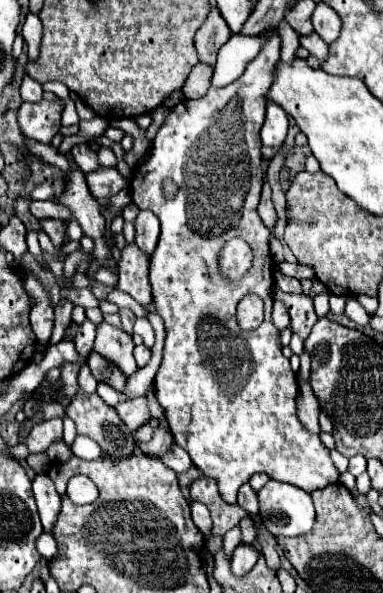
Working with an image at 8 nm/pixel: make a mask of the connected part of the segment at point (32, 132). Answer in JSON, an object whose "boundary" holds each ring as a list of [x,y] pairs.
{"boundary":[[[45,99],[41,103],[23,103],[17,113],[21,133],[33,141],[51,143],[61,127],[63,107],[63,101],[49,103]]]}

